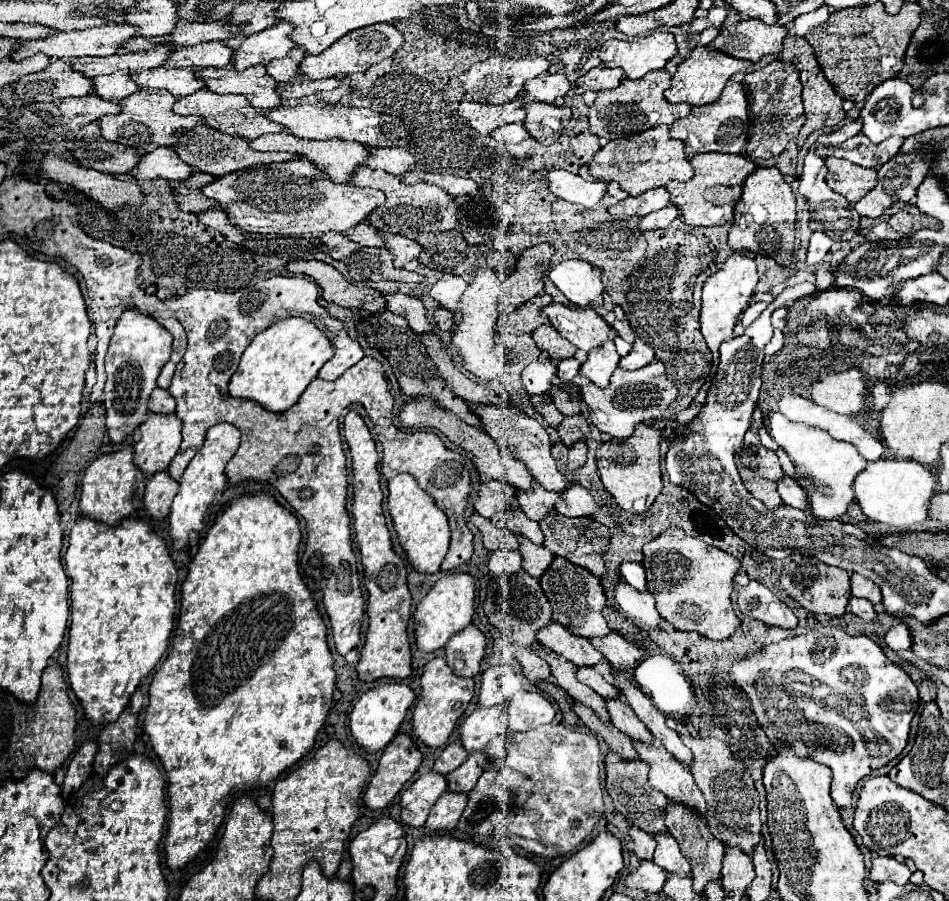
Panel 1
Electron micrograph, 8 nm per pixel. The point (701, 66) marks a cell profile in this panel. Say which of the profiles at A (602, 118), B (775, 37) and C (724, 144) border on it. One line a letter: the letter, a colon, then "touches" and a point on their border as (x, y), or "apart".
A: touches (672, 101)
B: touches (731, 55)
C: touches (716, 99)

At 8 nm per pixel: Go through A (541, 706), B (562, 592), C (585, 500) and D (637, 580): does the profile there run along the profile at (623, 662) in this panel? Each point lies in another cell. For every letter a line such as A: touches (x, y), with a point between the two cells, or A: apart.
A: apart
B: touches (603, 636)
C: apart
D: apart

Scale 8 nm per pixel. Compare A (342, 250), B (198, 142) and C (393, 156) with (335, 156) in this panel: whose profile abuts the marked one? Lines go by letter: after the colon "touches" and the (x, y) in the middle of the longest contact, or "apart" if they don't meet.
A: apart
B: touches (273, 150)
C: touches (370, 155)

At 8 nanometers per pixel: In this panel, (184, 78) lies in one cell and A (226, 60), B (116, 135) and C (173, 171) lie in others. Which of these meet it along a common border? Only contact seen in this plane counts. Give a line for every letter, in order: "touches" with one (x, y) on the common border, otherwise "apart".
A: touches (181, 67)
B: touches (160, 88)
C: apart

